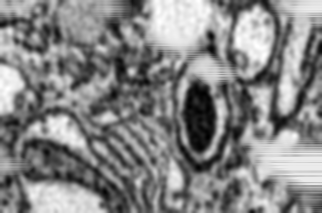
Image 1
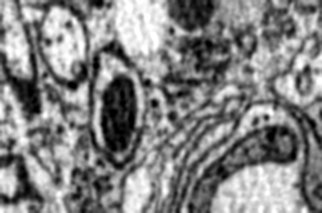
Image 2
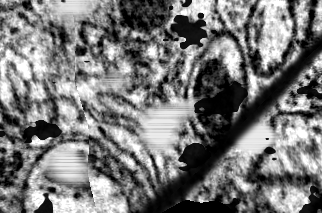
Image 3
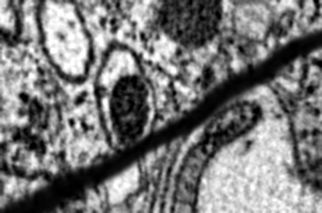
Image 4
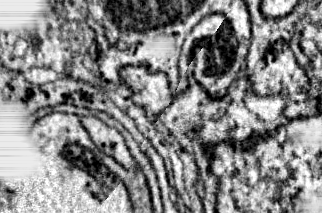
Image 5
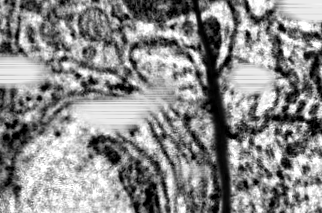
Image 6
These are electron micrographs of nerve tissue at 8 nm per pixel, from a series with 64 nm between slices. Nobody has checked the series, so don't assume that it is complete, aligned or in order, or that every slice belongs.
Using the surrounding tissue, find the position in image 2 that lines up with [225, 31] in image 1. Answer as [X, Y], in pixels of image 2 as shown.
[94, 44]

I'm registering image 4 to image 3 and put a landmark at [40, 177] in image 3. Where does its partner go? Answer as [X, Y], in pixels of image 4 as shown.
[278, 124]

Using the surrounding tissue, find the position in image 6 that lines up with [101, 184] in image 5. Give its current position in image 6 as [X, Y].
[123, 172]

